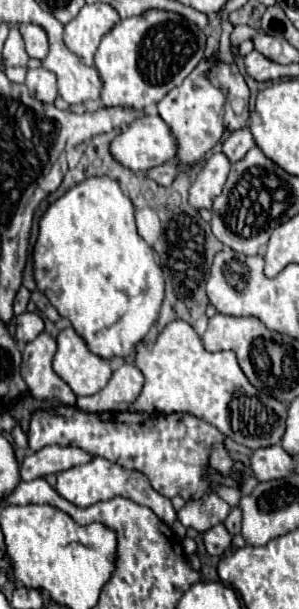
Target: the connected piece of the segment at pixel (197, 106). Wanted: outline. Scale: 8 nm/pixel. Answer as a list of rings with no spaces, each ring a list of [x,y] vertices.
[[[205,58],[199,62],[199,66],[185,78],[185,82],[177,88],[173,88],[159,104],[159,116],[169,126],[175,142],[177,142],[177,162],[183,166],[197,166],[205,158],[209,150],[221,140],[225,128],[223,128],[223,106],[225,106],[225,92],[209,82],[205,78],[205,70],[209,70],[211,60]]]

